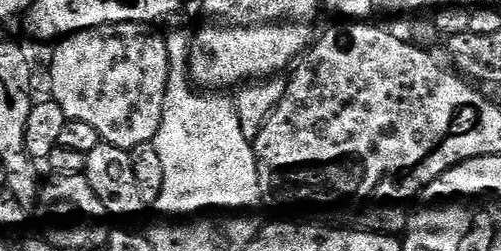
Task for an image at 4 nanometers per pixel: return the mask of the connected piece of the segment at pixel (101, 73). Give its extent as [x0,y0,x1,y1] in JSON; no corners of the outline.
[49,22,169,152]

